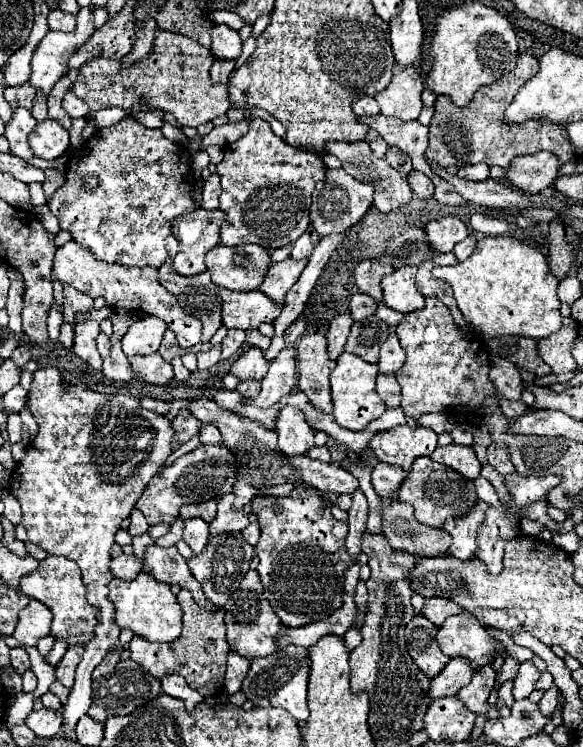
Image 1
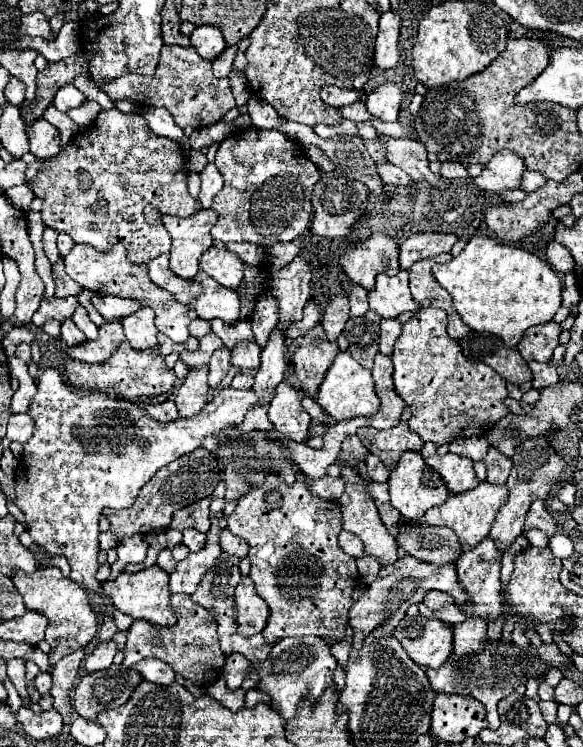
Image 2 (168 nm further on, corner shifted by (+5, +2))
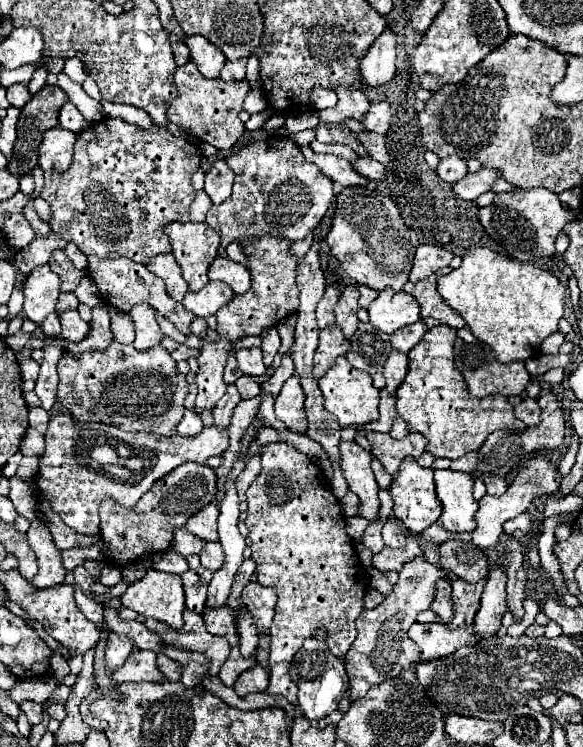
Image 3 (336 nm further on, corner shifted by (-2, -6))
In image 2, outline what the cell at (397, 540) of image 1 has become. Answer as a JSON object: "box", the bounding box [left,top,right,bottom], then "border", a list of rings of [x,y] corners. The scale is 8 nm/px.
{"box":[396,522,462,566],"border":[[[402,522],[398,524],[396,540],[398,546],[410,556],[422,562],[432,562],[436,566],[454,564],[462,554],[458,536],[450,528],[442,528],[442,526],[424,528]]]}

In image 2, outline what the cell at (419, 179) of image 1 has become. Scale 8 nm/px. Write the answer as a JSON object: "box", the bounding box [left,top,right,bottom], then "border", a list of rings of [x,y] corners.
{"box":[378,162,412,186],"border":[[[378,162],[378,174],[384,184],[392,184],[392,186],[406,186],[412,182],[402,168],[396,168],[388,162]]]}

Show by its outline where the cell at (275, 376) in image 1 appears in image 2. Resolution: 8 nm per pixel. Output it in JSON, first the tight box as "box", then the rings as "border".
{"box":[16,368,258,612],"border":[[[48,368],[38,380],[38,392],[30,404],[28,414],[34,418],[36,428],[34,436],[24,444],[24,456],[16,468],[16,506],[24,512],[30,536],[48,550],[50,554],[62,554],[72,566],[72,580],[80,584],[90,598],[92,608],[98,612],[112,612],[114,606],[108,606],[102,596],[102,584],[94,578],[98,570],[98,518],[104,508],[122,508],[132,506],[140,488],[166,464],[172,460],[190,454],[200,448],[206,436],[218,434],[224,428],[238,426],[244,420],[248,408],[256,406],[258,396],[252,390],[234,390],[226,388],[212,398],[196,416],[180,418],[176,422],[158,422],[138,404],[128,404],[124,400],[112,400],[104,394],[80,392],[62,382],[58,370]]]}

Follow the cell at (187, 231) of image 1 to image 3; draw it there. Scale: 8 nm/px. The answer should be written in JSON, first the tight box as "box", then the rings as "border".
{"box":[165,222,219,290],"border":[[[171,222],[165,232],[171,238],[173,256],[181,266],[189,290],[201,290],[209,282],[207,270],[217,256],[219,234],[205,222]]]}

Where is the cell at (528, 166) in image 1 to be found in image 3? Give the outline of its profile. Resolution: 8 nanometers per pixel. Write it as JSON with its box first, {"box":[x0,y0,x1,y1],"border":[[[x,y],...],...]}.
{"box":[453,168,499,200],"border":[[[481,168],[479,172],[475,174],[467,174],[463,180],[455,182],[453,184],[453,190],[459,198],[463,200],[475,200],[479,198],[481,194],[489,192],[491,186],[495,184],[495,180],[499,180],[499,172],[495,172],[495,168]]]}

